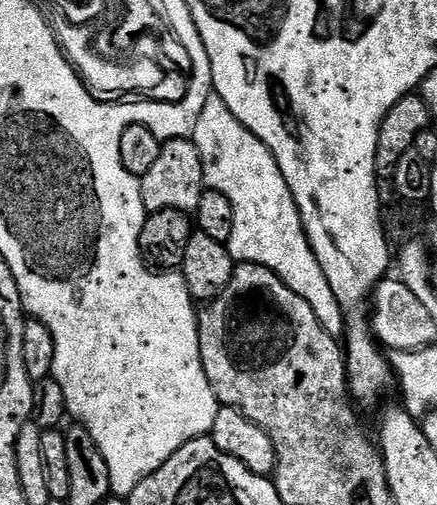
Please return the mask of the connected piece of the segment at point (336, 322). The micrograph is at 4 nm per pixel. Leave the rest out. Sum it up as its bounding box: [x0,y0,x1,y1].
[191,92,344,339]

